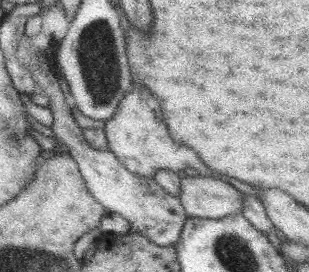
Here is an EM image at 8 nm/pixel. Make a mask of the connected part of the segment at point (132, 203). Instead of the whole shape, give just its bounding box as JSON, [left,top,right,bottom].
[24,46,189,246]

